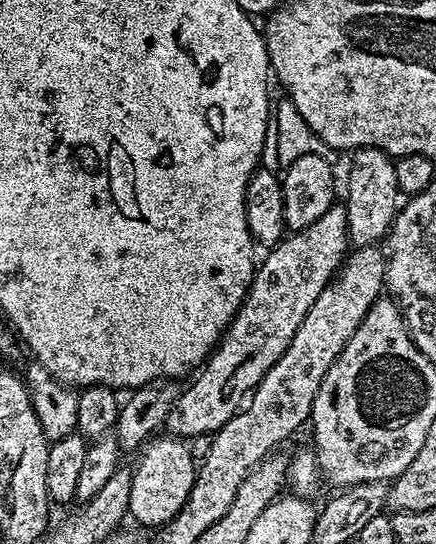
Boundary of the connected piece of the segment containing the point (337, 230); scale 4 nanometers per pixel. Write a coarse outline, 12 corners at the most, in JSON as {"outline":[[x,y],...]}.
{"outline":[[334,205],[286,234],[165,427],[212,436],[350,250]]}

